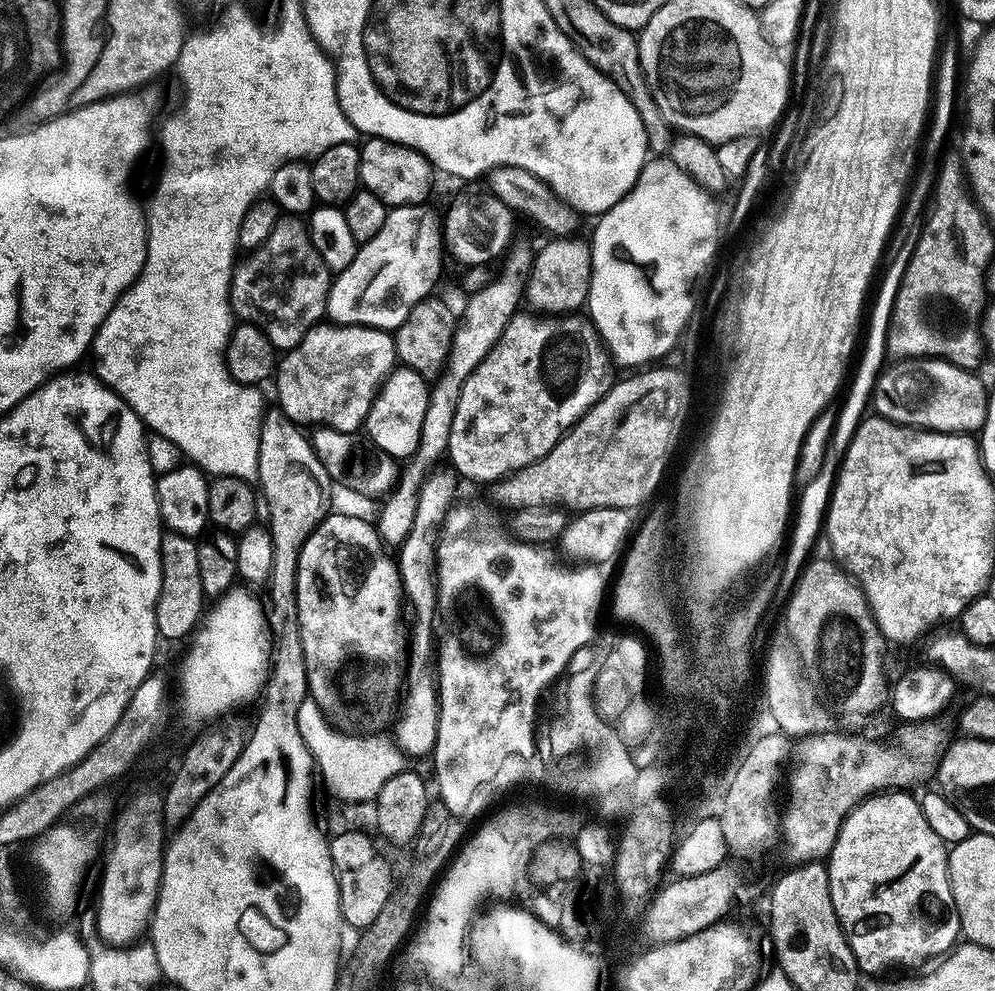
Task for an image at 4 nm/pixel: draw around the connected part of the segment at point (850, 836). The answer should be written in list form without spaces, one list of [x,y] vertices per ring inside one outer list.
[[[889,790],[863,800],[848,813],[826,857],[830,898],[856,959],[856,967],[864,974],[880,972],[891,964],[920,964],[931,956],[943,957],[957,947],[962,936],[960,915],[948,877],[948,848],[944,840],[930,830],[919,799],[912,794],[908,790]]]

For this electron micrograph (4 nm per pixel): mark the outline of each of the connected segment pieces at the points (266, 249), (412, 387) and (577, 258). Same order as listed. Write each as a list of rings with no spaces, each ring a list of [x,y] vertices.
[[[285,215],[274,226],[270,236],[244,257],[232,270],[228,303],[232,305],[233,313],[243,323],[255,324],[261,328],[277,350],[298,346],[298,342],[302,342],[307,332],[325,319],[328,311],[328,291],[334,279],[333,273],[328,271],[326,262],[322,262],[322,254],[314,250],[314,242],[308,233],[307,223],[299,216]]]
[[[397,366],[392,369],[380,385],[366,421],[366,436],[383,452],[397,458],[409,458],[419,446],[422,434],[422,420],[428,406],[429,381],[421,377],[414,369]]]
[[[575,235],[549,239],[549,244],[533,255],[526,300],[539,313],[572,314],[585,307],[592,277],[592,246],[587,239],[576,239]]]

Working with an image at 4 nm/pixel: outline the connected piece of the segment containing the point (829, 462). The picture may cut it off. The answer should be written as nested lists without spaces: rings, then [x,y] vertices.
[[[914,226],[914,228],[907,232],[882,280],[880,294],[877,296],[872,310],[870,328],[868,330],[866,344],[862,352],[862,358],[860,360],[854,382],[843,406],[841,404],[837,411],[836,426],[828,443],[822,468],[820,468],[820,472],[818,472],[817,476],[801,489],[800,493],[802,493],[802,496],[800,498],[799,495],[796,504],[796,511],[798,510],[798,512],[796,514],[795,511],[794,514],[794,525],[790,532],[790,538],[798,538],[798,536],[813,536],[817,541],[821,535],[826,520],[828,501],[831,500],[832,489],[835,487],[840,463],[844,459],[845,451],[848,449],[849,443],[853,438],[853,434],[856,433],[857,426],[867,413],[873,395],[874,385],[876,385],[878,375],[886,362],[888,324],[890,317],[892,317],[894,298],[897,296],[897,290],[898,286],[901,284],[902,274],[905,273],[906,266],[909,264],[910,258],[913,257],[914,250],[917,248],[919,237],[919,227]]]

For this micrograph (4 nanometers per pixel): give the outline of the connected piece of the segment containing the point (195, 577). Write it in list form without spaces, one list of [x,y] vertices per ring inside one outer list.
[[[165,531],[160,538],[160,561],[162,586],[156,603],[156,635],[161,641],[183,641],[196,631],[206,608],[202,574],[198,574],[196,540],[191,536]]]

